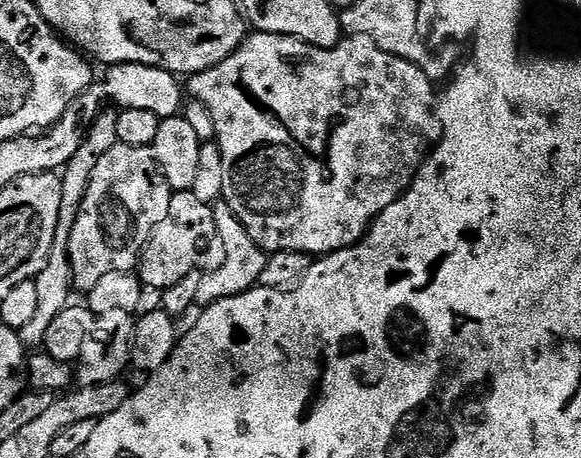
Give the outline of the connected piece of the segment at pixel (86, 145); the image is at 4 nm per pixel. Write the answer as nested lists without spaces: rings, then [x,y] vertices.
[[[114,107],[110,109],[101,108],[95,117],[91,120],[85,141],[73,154],[72,160],[66,163],[62,171],[60,212],[57,218],[56,234],[53,237],[52,249],[49,251],[49,259],[45,263],[44,269],[40,271],[35,279],[36,290],[39,292],[38,308],[34,314],[34,318],[29,321],[28,325],[20,329],[19,335],[21,341],[28,349],[38,349],[45,344],[48,326],[52,325],[52,321],[69,306],[71,302],[70,293],[74,291],[73,275],[71,273],[70,263],[70,241],[72,226],[76,223],[76,217],[83,205],[83,199],[87,193],[87,187],[91,181],[91,175],[94,169],[99,166],[100,158],[108,153],[108,149],[112,149],[118,143],[117,134],[117,118],[119,110]]]

